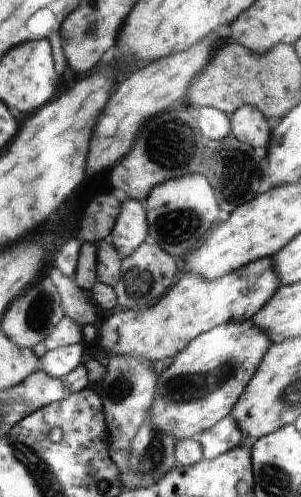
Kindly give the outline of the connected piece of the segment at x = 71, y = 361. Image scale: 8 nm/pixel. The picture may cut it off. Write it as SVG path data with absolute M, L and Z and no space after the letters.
M81 344L59 348L59 350L53 350L53 352L48 351L41 358L40 368L55 377L63 378L63 376L69 376L75 368L81 366L83 356L85 356L85 348Z

